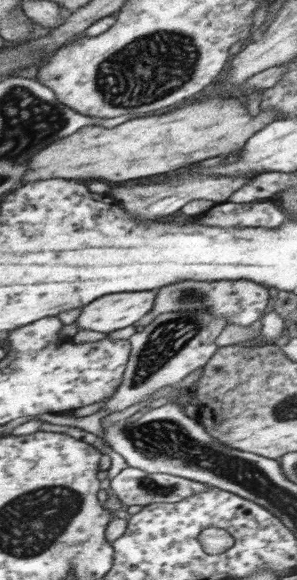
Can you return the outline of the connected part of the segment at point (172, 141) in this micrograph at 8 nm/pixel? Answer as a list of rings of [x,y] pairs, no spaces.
[[[225,95],[201,99],[198,104],[176,109],[166,116],[138,117],[114,128],[114,132],[112,128],[86,126],[80,132],[48,146],[48,152],[42,150],[38,156],[34,156],[24,180],[38,182],[66,178],[128,182],[136,178],[168,174],[188,164],[196,165],[206,158],[240,155],[246,142],[277,118],[278,113],[273,109],[261,110],[258,116],[253,118],[238,97]]]

